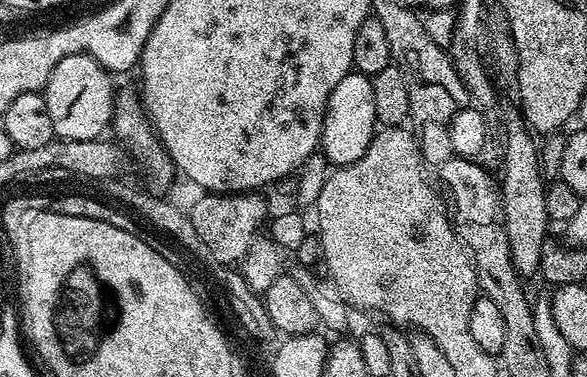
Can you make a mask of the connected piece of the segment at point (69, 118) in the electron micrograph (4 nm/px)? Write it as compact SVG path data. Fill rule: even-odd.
M68 56L55 66L43 89L51 113L53 134L59 140L96 140L110 127L115 111L114 77L90 56Z

